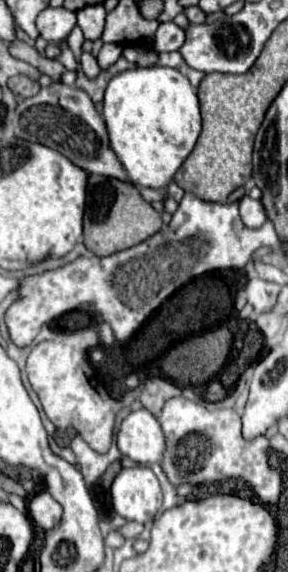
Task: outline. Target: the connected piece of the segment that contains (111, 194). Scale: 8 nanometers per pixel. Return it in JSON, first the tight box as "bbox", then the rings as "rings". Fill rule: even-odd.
{"bbox":[84,175,162,257],"rings":[[[88,175],[86,185],[86,213],[84,213],[84,245],[98,257],[112,255],[116,251],[134,247],[162,227],[160,213],[152,209],[150,203],[142,199],[138,189],[132,183],[124,183],[118,179]]]}

